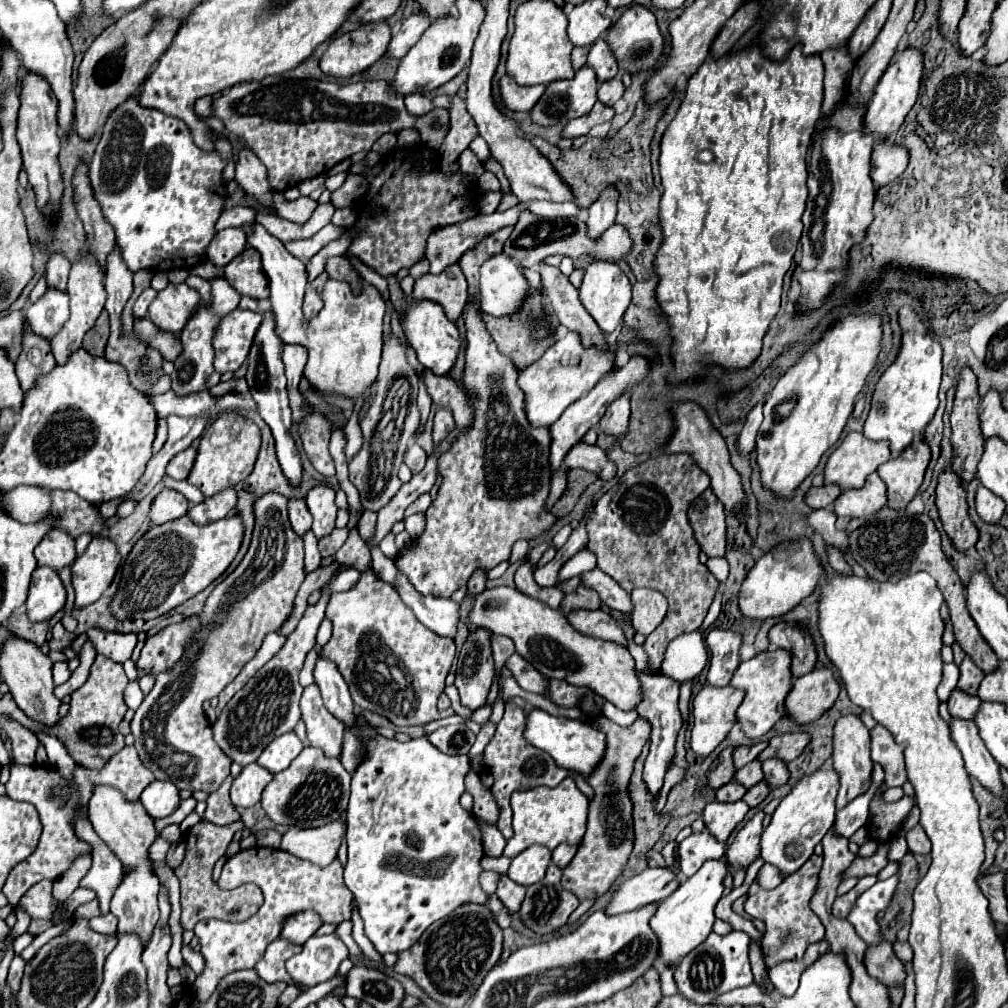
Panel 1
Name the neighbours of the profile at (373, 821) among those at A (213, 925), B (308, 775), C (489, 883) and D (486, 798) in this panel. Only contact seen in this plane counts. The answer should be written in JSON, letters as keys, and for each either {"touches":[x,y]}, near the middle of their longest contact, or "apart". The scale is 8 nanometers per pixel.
{"A":{"touches":[345,884]},"B":{"touches":[350,791]},"C":{"touches":[481,885]},"D":{"touches":[464,779]}}

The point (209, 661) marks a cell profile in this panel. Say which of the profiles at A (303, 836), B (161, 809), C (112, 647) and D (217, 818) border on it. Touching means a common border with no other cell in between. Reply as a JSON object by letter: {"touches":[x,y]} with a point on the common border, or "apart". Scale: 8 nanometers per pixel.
{"A":"apart","B":{"touches":[170,781]},"C":"apart","D":{"touches":[221,785]}}

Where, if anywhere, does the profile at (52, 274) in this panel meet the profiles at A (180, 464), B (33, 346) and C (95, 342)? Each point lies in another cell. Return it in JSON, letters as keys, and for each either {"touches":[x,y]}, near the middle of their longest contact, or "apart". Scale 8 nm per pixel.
{"A":"apart","B":"apart","C":"apart"}

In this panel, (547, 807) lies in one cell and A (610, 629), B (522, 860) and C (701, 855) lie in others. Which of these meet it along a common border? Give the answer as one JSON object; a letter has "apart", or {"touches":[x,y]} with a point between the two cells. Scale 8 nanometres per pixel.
{"A":"apart","B":{"touches":[530,846]},"C":"apart"}

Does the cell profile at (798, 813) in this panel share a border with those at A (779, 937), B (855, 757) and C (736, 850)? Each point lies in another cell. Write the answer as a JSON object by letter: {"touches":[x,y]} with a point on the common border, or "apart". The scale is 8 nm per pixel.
{"A":{"touches":[799,867]},"B":{"touches":[839,784]},"C":{"touches":[760,842]}}

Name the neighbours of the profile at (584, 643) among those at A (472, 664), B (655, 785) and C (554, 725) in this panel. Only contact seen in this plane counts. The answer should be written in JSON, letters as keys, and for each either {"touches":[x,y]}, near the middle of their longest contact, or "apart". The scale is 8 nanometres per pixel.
{"A":{"touches":[485,628]},"B":{"touches":[642,691]},"C":"apart"}

